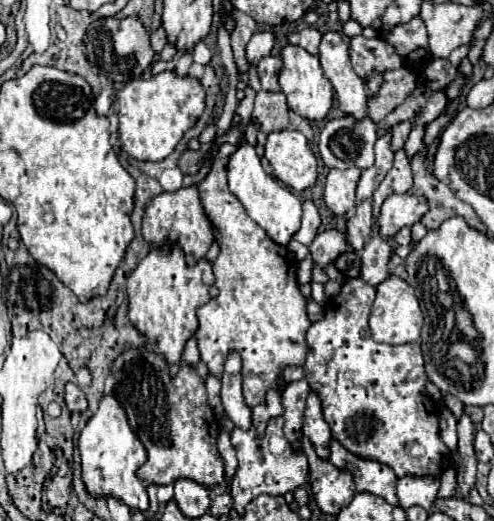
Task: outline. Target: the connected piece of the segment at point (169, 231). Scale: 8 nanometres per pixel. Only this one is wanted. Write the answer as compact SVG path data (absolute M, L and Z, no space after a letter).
M194 184L194 186L188 186L188 188L180 188L176 192L158 194L144 212L142 234L154 246L162 246L168 240L176 240L182 246L184 254L186 254L188 266L198 264L204 258L204 254L208 252L208 248L212 246L212 242L214 242L212 222L208 220L208 216L204 212L204 206L200 202L198 186Z

